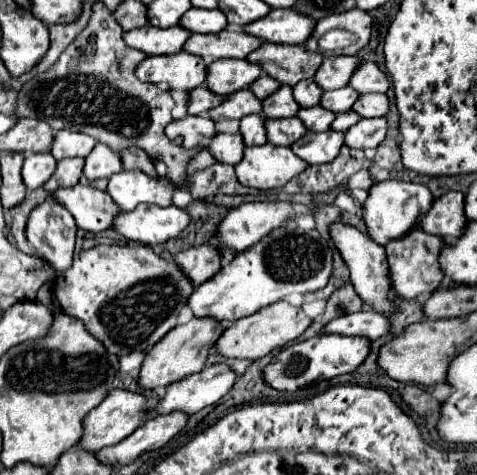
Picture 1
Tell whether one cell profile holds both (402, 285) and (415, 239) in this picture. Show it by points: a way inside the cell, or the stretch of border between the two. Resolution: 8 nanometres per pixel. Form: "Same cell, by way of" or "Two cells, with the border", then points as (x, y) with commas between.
Same cell, by way of (411, 269)

